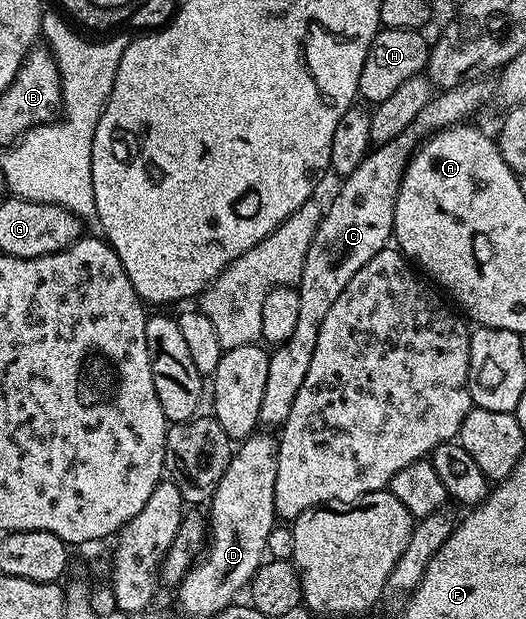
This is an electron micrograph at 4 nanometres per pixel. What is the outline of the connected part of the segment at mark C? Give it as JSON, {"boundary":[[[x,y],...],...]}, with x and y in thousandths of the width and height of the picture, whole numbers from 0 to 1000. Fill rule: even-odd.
{"boundary":[[[922,126],[890,128],[871,141],[850,141],[835,145],[806,176],[745,228],[713,236],[669,273],[665,283],[648,291],[643,310],[635,315],[627,334],[618,336],[608,363],[593,383],[593,396],[586,396],[586,415],[578,415],[578,435],[570,454],[563,459],[570,480],[570,507],[563,517],[563,532],[548,551],[527,556],[513,567],[510,590],[510,622],[502,622],[502,648],[494,654],[492,679],[500,685],[515,683],[521,693],[534,691],[548,667],[555,661],[555,648],[563,648],[563,635],[570,635],[570,622],[578,622],[578,603],[586,603],[586,590],[593,583],[593,570],[601,570],[601,544],[608,525],[616,525],[616,512],[624,499],[654,473],[654,460],[715,415],[715,409],[736,404],[749,376],[749,339],[753,318],[772,278],[772,262],[795,242],[804,225],[817,223],[827,212],[846,205],[876,200],[897,184],[930,153],[935,141],[924,136]]]}

